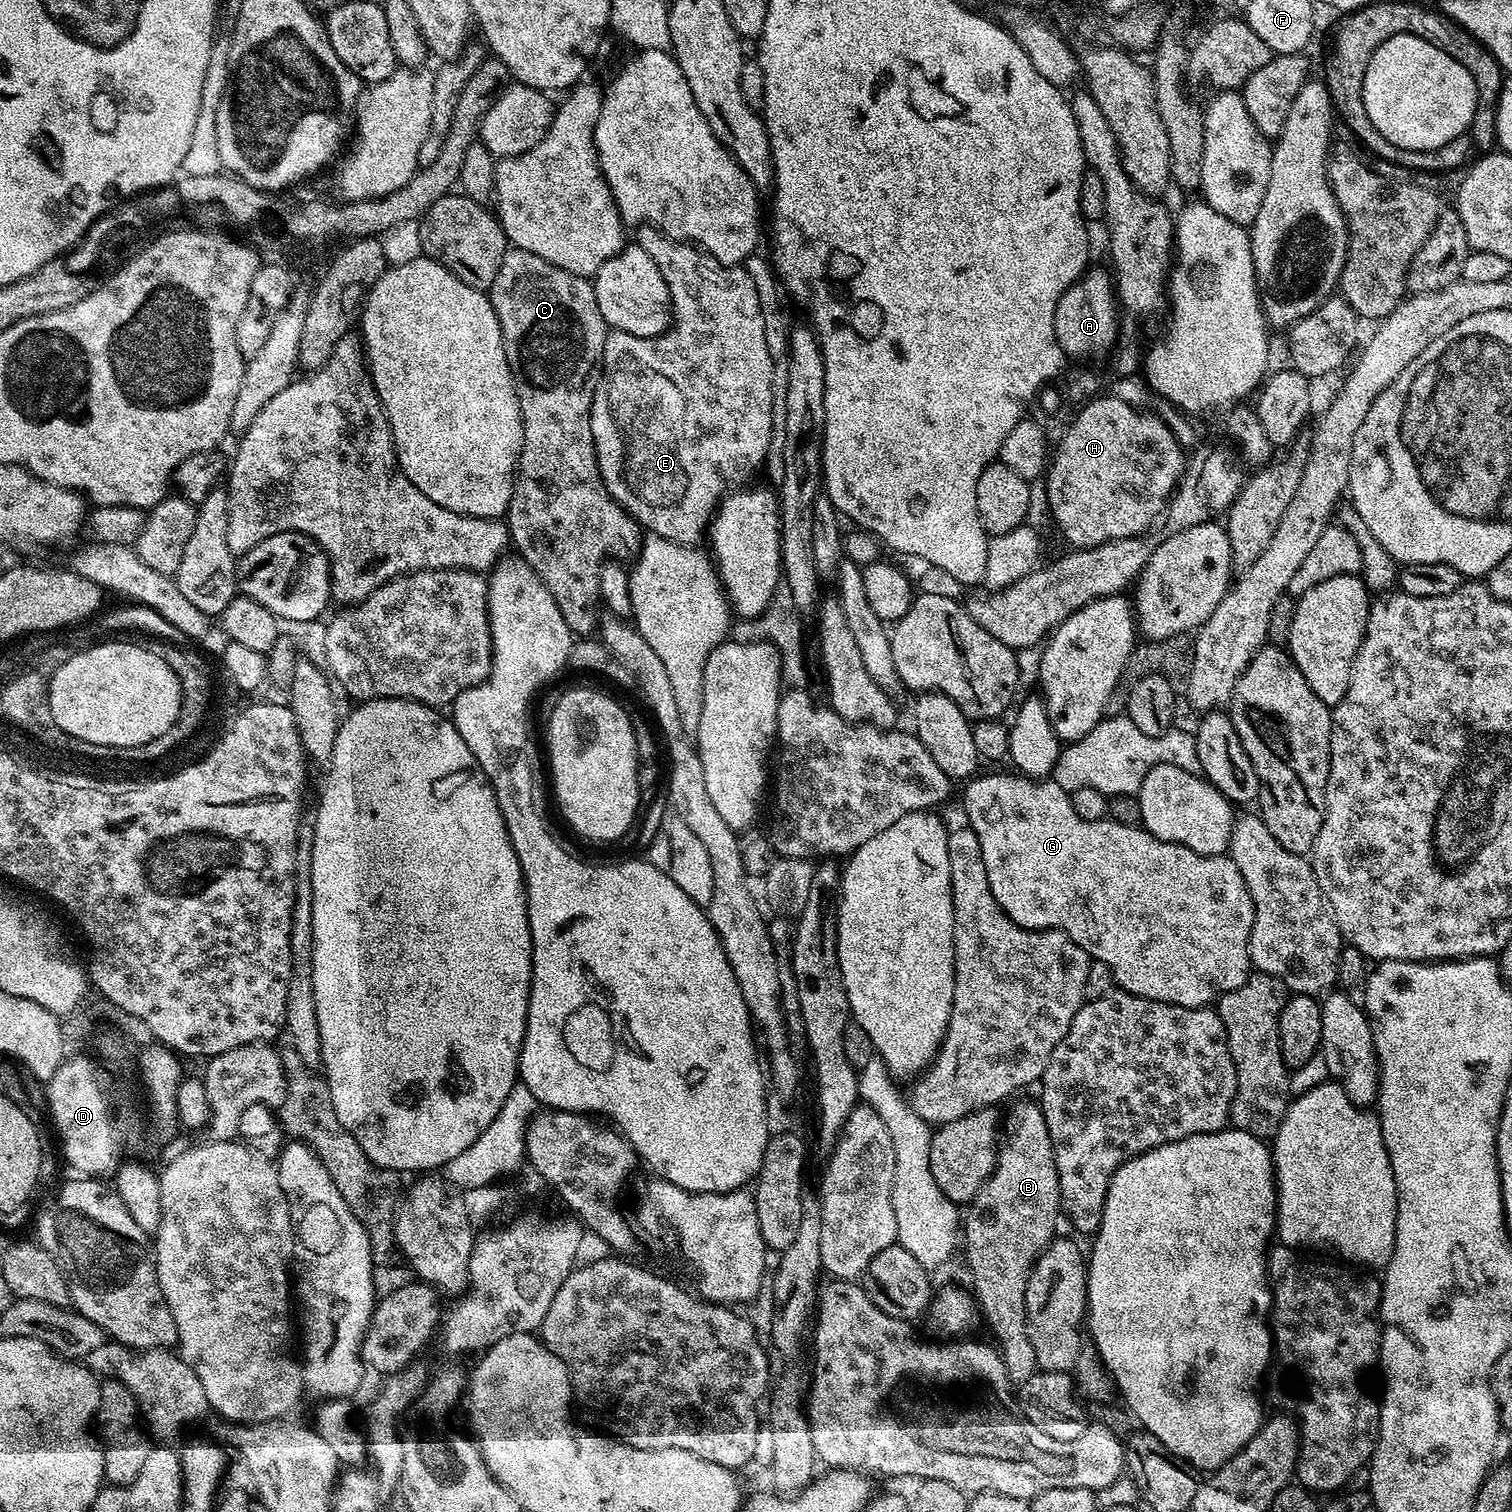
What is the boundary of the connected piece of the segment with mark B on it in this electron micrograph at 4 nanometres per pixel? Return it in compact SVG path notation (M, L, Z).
M1035 1099L1020 1100L1005 1116L1003 1113L996 1168L966 1211L962 1216L962 1252L964 1248L968 1255L971 1291L979 1315L984 1315L989 1330L996 1335L1006 1374L1019 1386L1038 1372L1028 1337L1026 1282L1036 1259L1057 1235L1056 1219L1062 1216L1050 1130L1046 1130L1046 1118Z

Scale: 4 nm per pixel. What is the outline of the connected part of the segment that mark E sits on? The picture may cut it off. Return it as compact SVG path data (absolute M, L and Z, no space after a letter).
M650 224L639 225L635 232L635 243L639 244L642 250L646 250L650 258L654 258L658 270L662 270L662 278L666 278L666 286L670 290L672 299L674 319L671 328L663 332L661 336L635 336L615 330L609 331L604 343L604 359L596 381L596 393L592 403L592 433L596 447L596 465L600 468L600 477L606 490L634 517L641 529L647 530L651 535L661 536L679 544L696 546L701 543L699 540L703 536L705 539L721 500L729 492L745 487L751 481L748 479L756 471L760 472L765 467L772 426L771 406L775 366L766 346L766 326L763 325L754 278L750 278L750 274L743 266L718 262L718 258L714 258L704 249L696 247L695 244L672 240Z

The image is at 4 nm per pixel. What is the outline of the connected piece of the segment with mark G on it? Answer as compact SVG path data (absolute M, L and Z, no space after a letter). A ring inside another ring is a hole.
M992 772L989 776L983 774L977 775L975 778L969 779L963 785L964 788L964 812L968 815L966 820L967 827L974 830L974 834L978 838L978 846L982 846L982 862L986 866L986 878L990 882L990 890L994 894L994 898L998 902L998 906L1002 906L1002 910L1012 919L1018 926L1023 928L1053 928L1055 932L1064 932L1074 941L1082 950L1086 950L1086 954L1092 959L1102 962L1106 966L1110 966L1110 974L1114 974L1116 979L1116 988L1121 992L1129 992L1135 996L1141 996L1147 1000L1157 1000L1158 1002L1166 1002L1167 1004L1177 1004L1178 1006L1186 1006L1187 1008L1202 1008L1211 1005L1213 1001L1224 995L1225 992L1234 990L1238 986L1242 986L1242 982L1246 982L1250 975L1250 961L1248 958L1248 943L1250 942L1250 930L1252 923L1256 920L1256 911L1252 905L1252 899L1248 893L1246 882L1242 878L1242 874L1238 870L1238 866L1227 855L1223 856L1203 856L1194 850L1190 850L1181 844L1174 842L1166 842L1159 840L1154 834L1150 834L1143 826L1122 826L1118 822L1110 819L1103 820L1087 820L1086 818L1078 818L1078 814L1074 814L1074 806L1072 805L1070 794L1055 783L1052 778L1033 778L1023 774L1013 774L1008 772Z

